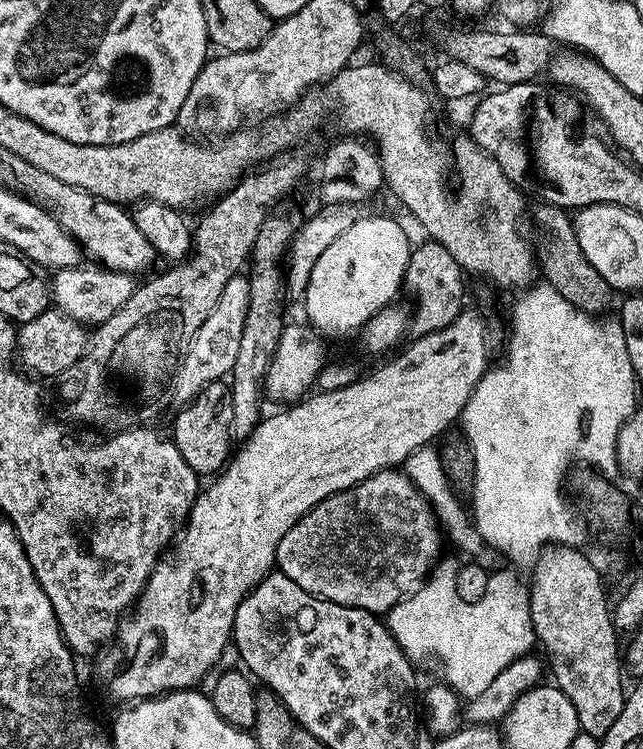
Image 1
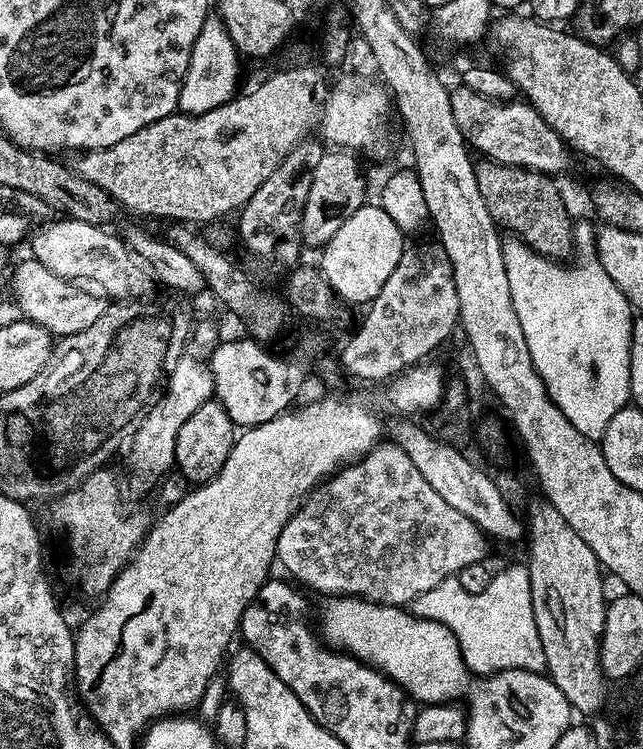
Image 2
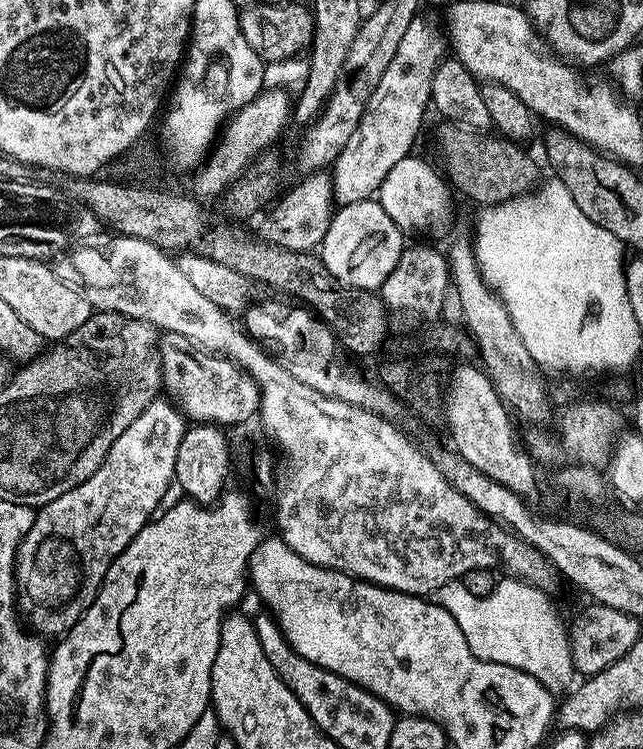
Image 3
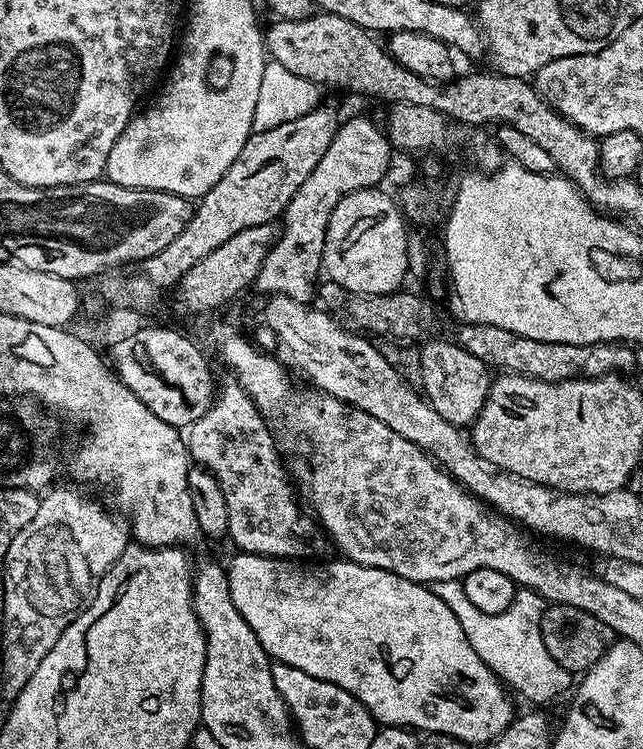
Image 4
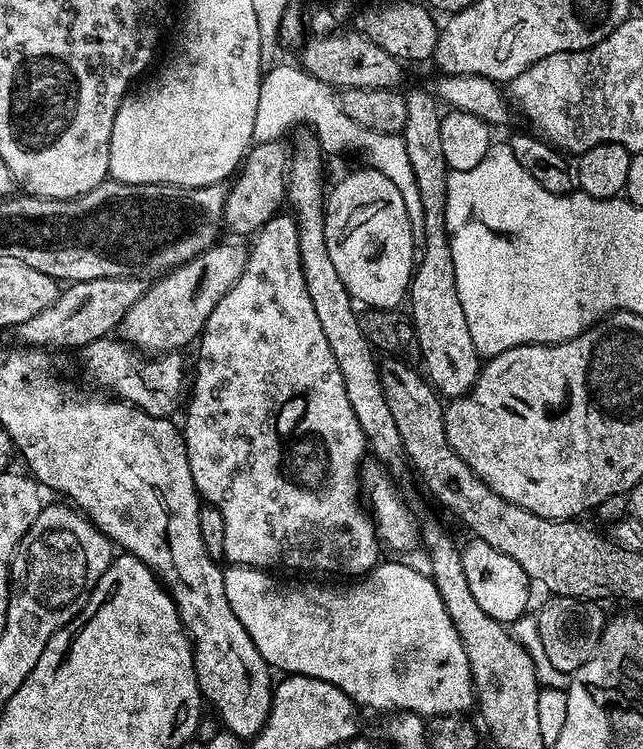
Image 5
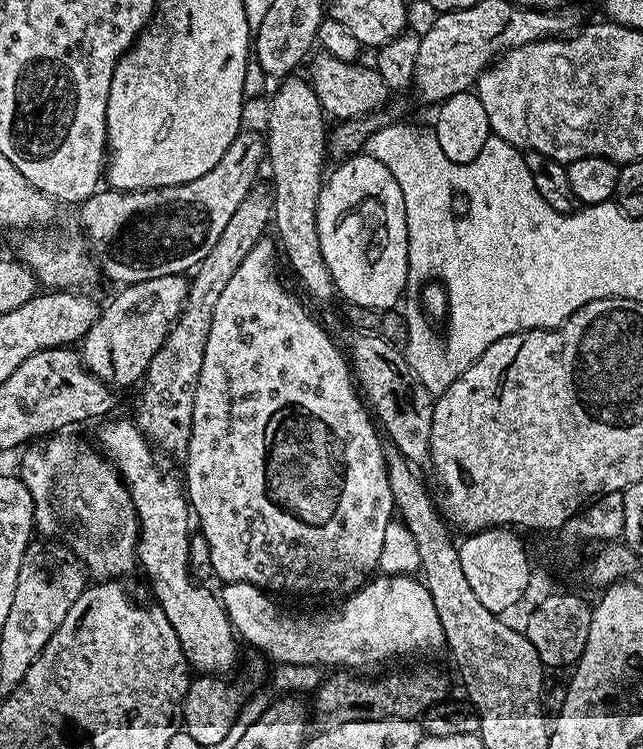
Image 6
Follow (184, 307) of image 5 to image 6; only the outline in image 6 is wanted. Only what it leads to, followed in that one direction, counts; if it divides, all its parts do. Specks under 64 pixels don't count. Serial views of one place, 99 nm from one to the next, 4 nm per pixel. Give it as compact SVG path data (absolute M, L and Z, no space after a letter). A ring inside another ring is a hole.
M183 275L150 278L146 282L125 284L120 293L107 305L103 305L99 318L86 333L82 341L84 365L93 372L103 384L113 390L128 388L131 384L139 385L144 378L144 372L150 366L150 358L158 354L158 350L170 334L170 330L180 318L180 311L188 297L189 281Z

